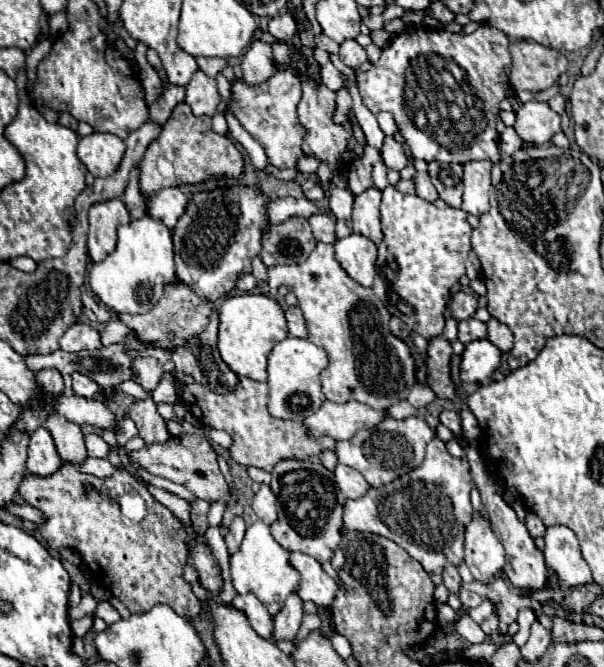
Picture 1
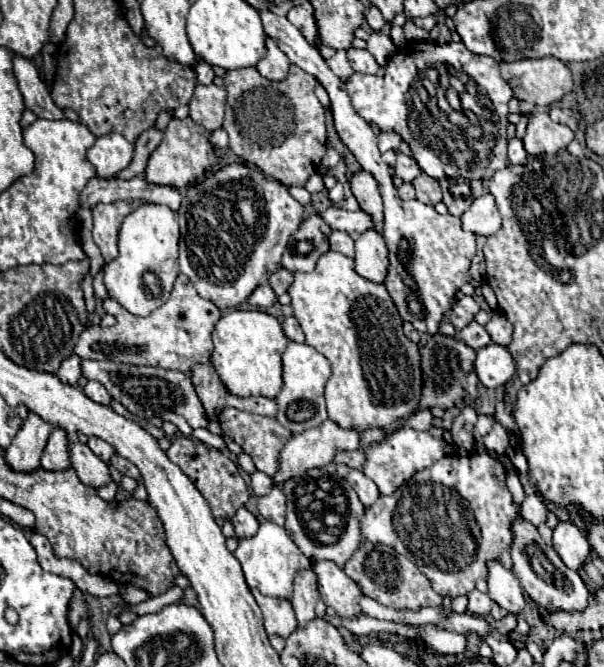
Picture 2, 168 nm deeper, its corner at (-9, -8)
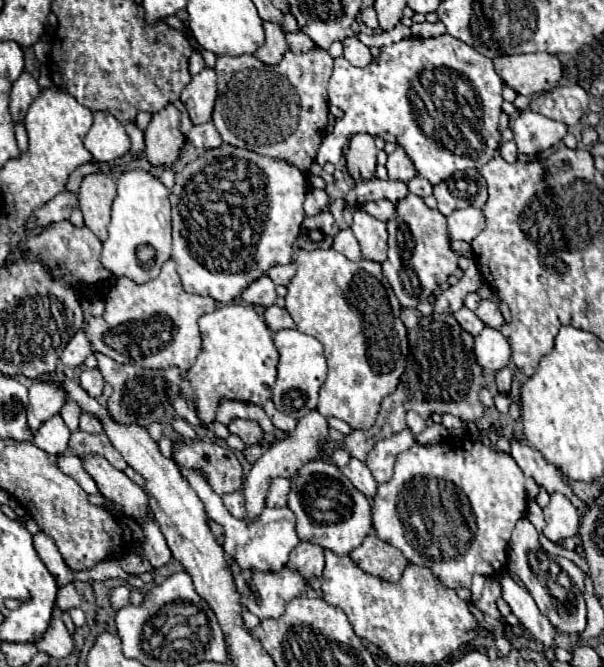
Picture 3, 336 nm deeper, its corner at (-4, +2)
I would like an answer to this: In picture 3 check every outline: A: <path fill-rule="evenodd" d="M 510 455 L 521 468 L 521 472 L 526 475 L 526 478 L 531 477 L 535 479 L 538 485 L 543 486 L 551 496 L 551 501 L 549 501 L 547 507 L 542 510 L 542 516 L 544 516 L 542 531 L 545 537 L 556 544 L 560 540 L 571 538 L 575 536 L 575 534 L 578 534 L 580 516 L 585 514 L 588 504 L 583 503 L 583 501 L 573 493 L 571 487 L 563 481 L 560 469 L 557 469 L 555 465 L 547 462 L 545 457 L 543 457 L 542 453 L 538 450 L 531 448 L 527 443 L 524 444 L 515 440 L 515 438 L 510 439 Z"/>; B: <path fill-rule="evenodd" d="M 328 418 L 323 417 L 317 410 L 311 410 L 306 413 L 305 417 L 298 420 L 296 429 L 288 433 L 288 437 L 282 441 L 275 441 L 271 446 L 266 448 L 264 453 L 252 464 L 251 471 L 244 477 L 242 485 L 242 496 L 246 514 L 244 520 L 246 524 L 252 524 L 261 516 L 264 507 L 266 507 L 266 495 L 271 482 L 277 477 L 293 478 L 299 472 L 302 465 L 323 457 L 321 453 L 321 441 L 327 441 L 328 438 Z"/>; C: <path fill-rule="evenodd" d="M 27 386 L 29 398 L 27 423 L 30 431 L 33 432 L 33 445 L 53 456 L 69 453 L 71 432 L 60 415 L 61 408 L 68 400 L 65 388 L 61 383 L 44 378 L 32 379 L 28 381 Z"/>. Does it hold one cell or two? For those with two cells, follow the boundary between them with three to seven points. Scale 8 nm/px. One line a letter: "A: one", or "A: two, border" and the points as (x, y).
A: two, border (550, 494), (555, 491), (562, 492), (580, 515)
B: one
C: two, border (59, 414), (53, 414), (47, 418), (33, 432)

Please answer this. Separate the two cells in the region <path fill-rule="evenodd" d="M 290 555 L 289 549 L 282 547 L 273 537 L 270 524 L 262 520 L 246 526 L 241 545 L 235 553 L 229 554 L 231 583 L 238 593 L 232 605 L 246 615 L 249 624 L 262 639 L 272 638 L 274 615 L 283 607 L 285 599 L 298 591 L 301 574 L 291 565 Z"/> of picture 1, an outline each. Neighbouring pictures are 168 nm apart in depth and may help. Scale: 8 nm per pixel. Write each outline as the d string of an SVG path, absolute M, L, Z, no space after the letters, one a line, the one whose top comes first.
M256 520L246 526L241 545L235 553L229 554L231 583L238 594L254 594L267 607L269 614L277 615L285 599L298 591L301 574L290 562L289 549L282 547L273 537L270 524Z
M237 594L233 598L232 605L246 615L257 635L260 635L262 639L272 638L274 616L269 614L269 610L259 601L258 597L254 594Z

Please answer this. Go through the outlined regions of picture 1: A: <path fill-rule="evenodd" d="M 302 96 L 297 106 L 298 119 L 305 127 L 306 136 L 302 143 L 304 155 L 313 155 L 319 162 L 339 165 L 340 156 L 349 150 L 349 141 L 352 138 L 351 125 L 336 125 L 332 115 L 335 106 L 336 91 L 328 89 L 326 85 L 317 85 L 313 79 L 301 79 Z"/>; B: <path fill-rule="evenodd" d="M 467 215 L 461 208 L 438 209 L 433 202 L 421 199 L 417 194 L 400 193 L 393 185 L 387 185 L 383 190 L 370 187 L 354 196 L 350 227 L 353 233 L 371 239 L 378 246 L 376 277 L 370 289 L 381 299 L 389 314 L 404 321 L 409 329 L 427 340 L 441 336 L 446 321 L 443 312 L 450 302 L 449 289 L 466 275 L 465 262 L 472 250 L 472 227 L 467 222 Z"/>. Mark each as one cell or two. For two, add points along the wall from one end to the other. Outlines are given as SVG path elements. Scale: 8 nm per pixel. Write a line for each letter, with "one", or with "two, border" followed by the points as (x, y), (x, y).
A: one
B: two, border (380, 190), (379, 218), (382, 238), (378, 246)

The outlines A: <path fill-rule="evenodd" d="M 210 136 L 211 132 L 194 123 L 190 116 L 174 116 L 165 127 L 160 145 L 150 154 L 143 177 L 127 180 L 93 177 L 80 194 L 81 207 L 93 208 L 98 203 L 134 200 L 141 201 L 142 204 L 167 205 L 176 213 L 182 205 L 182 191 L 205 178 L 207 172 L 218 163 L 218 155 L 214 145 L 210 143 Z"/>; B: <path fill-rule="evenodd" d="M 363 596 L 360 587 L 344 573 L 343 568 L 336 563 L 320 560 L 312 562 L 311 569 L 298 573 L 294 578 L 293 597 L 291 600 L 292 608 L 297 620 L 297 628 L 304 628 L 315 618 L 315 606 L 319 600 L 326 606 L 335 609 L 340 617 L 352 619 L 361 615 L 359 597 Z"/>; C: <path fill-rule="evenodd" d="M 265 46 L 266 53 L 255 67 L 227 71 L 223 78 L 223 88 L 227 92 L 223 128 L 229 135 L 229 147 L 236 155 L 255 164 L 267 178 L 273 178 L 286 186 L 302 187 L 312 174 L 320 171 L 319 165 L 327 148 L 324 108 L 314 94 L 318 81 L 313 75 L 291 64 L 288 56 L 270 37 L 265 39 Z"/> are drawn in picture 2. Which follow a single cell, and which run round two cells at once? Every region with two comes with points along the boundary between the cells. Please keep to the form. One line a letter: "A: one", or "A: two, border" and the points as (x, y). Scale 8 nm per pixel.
A: two, border (142, 178), (152, 184), (174, 186), (181, 191)
B: two, border (311, 567), (316, 576), (317, 591), (320, 599)
C: two, border (291, 64), (285, 77), (278, 81), (265, 78), (255, 67)

